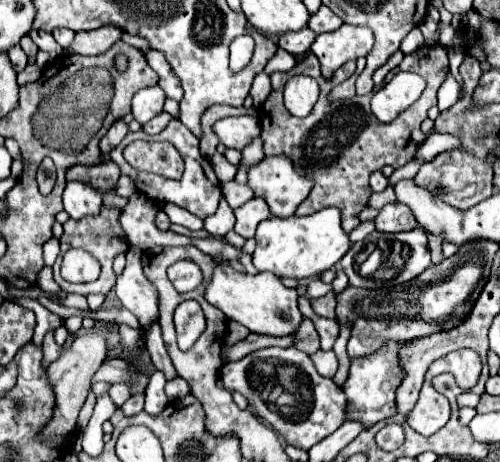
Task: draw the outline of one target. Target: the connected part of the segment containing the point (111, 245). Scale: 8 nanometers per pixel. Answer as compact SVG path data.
M102 206L100 208L100 214L96 214L96 216L86 216L86 218L80 218L80 220L68 220L66 224L64 224L64 234L60 236L60 244L62 244L62 254L66 252L66 250L70 250L70 248L82 248L82 250L86 250L86 252L90 252L96 260L100 260L100 264L102 264L102 274L100 274L100 278L98 280L94 280L94 282L88 282L88 284L70 284L70 282L66 282L66 280L62 280L62 276L60 276L60 262L62 262L62 256L54 262L54 280L56 280L56 284L64 290L64 292L74 292L74 294L80 294L80 296L88 296L88 294L98 294L98 292L102 292L102 294L108 294L114 286L112 286L112 262L114 262L114 258L118 256L118 254L126 254L128 252L128 240L126 240L126 234L124 234L124 230L122 230L122 226L120 226L120 222L118 222L118 218L120 218L120 214L122 214L122 210L120 208L110 208L110 206Z

